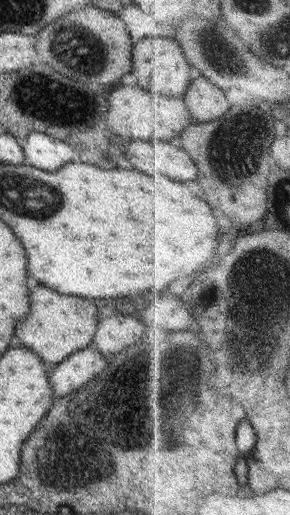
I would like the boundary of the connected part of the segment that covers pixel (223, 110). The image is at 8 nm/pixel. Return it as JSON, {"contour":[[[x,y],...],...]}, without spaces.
{"contour":[[[205,76],[199,80],[195,78],[193,88],[185,96],[195,118],[203,122],[223,118],[231,110],[231,102],[225,90]]]}

